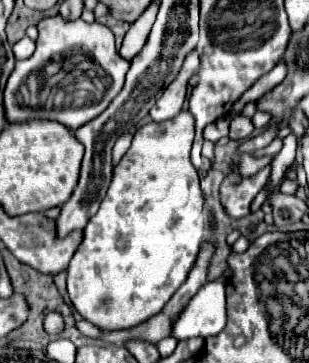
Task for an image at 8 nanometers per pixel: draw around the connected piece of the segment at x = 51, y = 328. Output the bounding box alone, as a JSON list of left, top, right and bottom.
[44,312,64,336]

